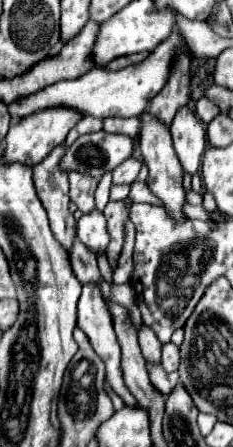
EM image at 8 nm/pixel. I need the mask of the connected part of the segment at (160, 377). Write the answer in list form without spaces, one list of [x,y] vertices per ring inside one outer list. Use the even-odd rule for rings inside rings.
[[[147,363],[147,371],[149,371],[151,383],[153,383],[165,397],[173,391],[175,383],[179,381],[179,375],[177,375],[177,373],[165,373],[163,367],[161,367],[161,363],[157,363],[157,365],[149,365],[149,363]]]

